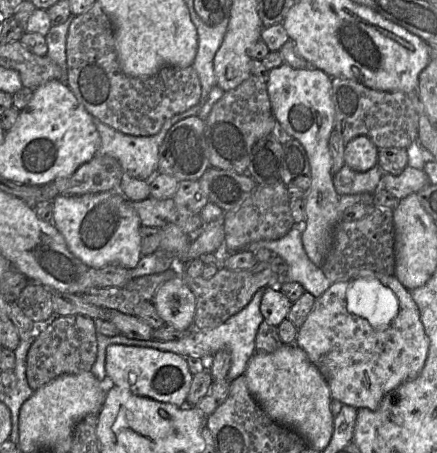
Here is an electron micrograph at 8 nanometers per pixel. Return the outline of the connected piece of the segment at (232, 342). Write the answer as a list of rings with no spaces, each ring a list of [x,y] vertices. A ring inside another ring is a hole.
[[[259,289],[251,301],[237,314],[231,316],[220,326],[213,329],[197,329],[194,326],[191,327],[190,333],[184,338],[171,340],[171,341],[156,341],[156,340],[136,340],[129,339],[123,335],[116,335],[113,337],[108,337],[102,334],[97,333],[97,357],[91,368],[91,373],[102,383],[107,383],[107,375],[106,375],[106,349],[111,344],[122,344],[129,346],[140,346],[158,349],[161,351],[168,351],[178,354],[182,357],[198,357],[202,360],[207,360],[210,357],[214,357],[214,355],[219,350],[227,350],[231,355],[231,363],[228,371],[227,379],[232,382],[240,375],[245,373],[247,364],[250,358],[255,353],[255,339],[258,328],[260,324],[264,321],[263,315],[260,311],[260,304],[262,300],[262,296],[265,289]]]

